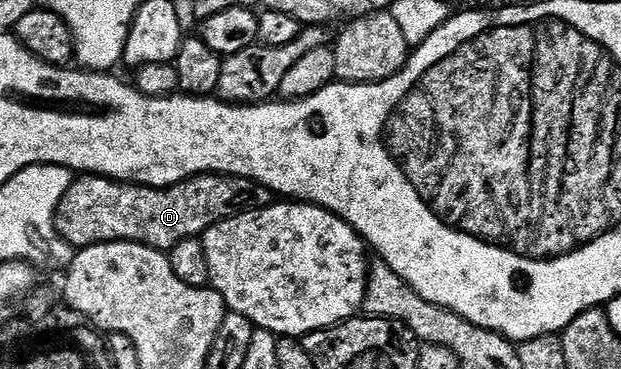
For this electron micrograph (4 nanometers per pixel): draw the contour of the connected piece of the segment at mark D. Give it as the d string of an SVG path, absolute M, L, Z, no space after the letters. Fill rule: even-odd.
M82 174L71 183L64 194L60 206L54 215L54 228L59 236L77 250L93 244L107 244L117 240L132 240L135 244L146 244L149 248L171 250L186 239L201 237L206 229L229 216L253 209L255 206L266 208L272 203L269 188L259 186L249 176L224 176L221 174L203 174L182 180L171 188L147 188L145 184L112 180L108 176Z

